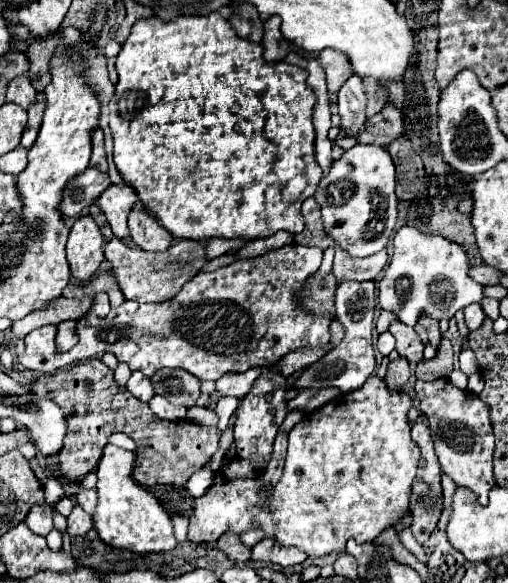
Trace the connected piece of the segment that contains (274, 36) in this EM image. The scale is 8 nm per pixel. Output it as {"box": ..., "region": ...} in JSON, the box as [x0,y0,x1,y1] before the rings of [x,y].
{"box":[263,17,291,63],"region":[[[271,17],[265,23],[265,35],[263,35],[263,57],[267,59],[267,63],[277,63],[283,61],[287,57],[287,53],[291,51],[289,43],[285,41],[285,37],[279,31],[281,19],[279,17]]]}

